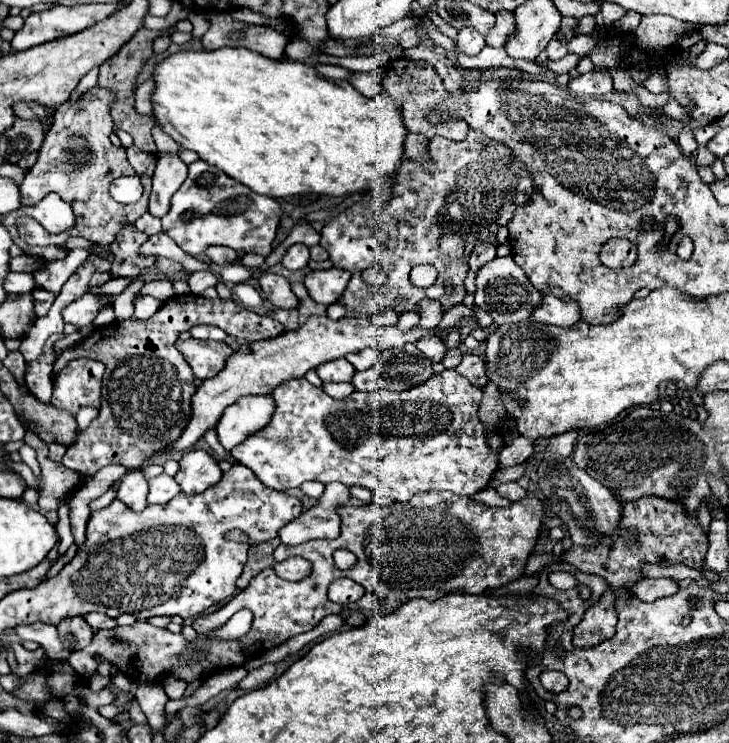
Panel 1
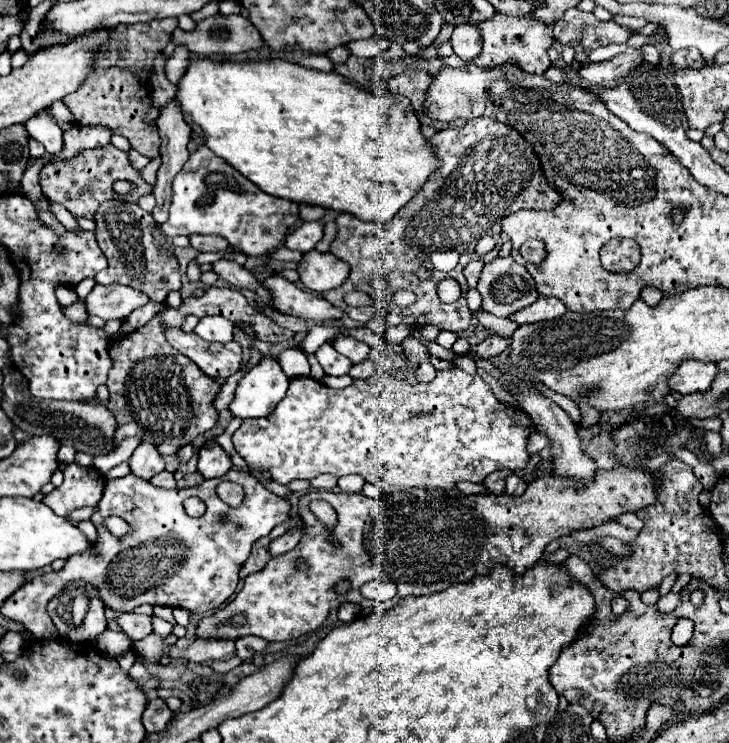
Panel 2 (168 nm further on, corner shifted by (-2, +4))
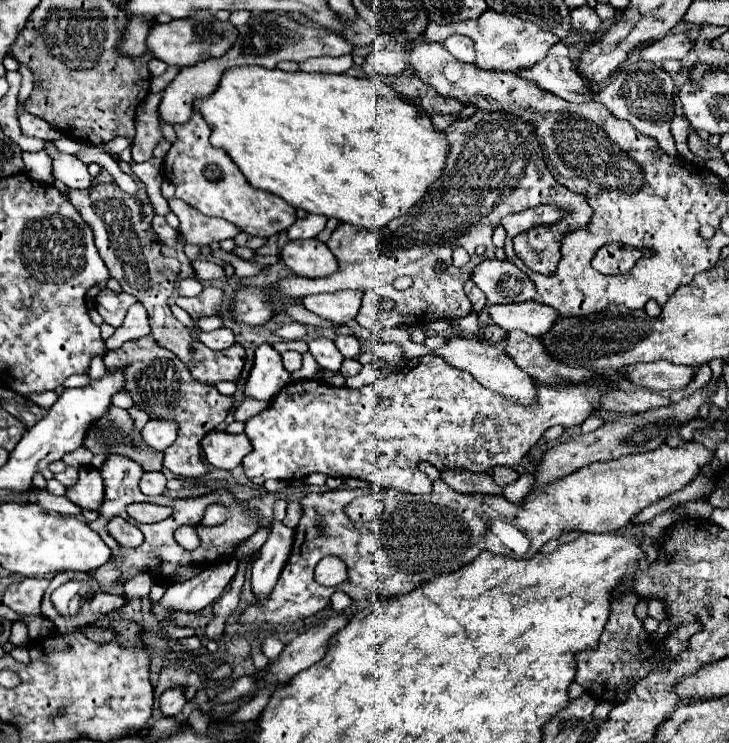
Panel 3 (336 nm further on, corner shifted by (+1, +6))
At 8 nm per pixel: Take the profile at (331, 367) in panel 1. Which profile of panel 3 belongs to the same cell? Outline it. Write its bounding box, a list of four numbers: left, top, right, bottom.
[309,338,343,372]

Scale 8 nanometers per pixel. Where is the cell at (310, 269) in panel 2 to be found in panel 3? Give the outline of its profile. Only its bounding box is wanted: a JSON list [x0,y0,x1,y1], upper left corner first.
[281,240,337,278]

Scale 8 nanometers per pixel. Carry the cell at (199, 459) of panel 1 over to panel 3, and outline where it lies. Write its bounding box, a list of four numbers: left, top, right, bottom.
[201,430,253,470]

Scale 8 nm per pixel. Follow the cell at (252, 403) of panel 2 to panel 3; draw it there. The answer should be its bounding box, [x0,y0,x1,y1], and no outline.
[245,344,289,402]

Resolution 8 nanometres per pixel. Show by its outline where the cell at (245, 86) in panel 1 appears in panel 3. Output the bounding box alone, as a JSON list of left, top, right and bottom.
[195,66,449,232]

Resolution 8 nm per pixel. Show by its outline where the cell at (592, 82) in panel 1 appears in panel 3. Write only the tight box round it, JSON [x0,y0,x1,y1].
[641,34,693,64]

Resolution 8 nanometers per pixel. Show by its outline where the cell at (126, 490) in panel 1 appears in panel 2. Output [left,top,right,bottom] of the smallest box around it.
[128,442,164,480]

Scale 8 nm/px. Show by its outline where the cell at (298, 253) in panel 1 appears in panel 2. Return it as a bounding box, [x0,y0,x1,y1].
[284,222,322,254]

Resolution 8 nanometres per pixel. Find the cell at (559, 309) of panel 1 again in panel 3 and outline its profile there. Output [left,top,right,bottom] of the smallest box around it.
[487,302,557,336]

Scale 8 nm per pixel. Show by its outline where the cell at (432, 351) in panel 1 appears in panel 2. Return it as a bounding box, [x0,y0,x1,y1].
[402,336,430,364]

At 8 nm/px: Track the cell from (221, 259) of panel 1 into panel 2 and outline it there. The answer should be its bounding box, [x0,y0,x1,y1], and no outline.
[190,236,228,252]

